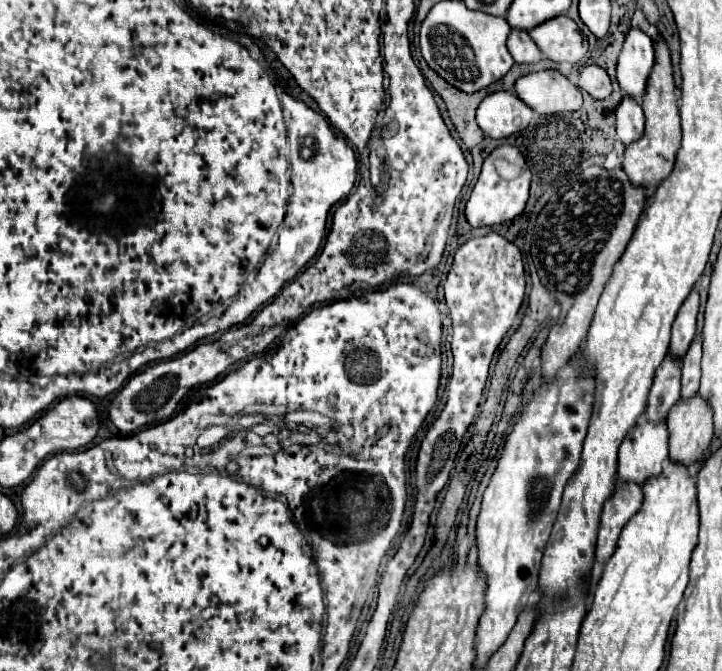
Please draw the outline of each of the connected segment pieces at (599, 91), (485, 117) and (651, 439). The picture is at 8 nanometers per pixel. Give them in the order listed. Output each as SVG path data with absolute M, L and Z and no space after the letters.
M594 65L594 67L584 67L580 71L580 81L578 81L578 87L588 91L594 99L606 99L610 93L612 93L612 81L608 77L608 73Z
M494 91L486 95L476 111L480 129L492 139L502 139L528 127L534 111L510 91Z
M644 419L630 431L630 435L626 435L626 439L620 445L620 453L618 453L618 475L624 483L636 483L636 485L644 485L648 479L658 477L662 473L664 461L668 459L668 431L666 431L666 423L658 423L658 427L654 427L652 423L646 423Z

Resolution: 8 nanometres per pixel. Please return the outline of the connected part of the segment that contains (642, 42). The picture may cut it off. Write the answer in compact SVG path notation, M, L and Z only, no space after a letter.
M630 29L624 41L624 49L618 59L616 79L624 95L640 101L646 93L646 83L654 67L654 45L650 35L640 29Z

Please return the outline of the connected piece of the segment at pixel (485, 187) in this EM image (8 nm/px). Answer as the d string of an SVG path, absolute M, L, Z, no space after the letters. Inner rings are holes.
M500 145L496 147L484 161L482 165L482 173L480 173L480 179L476 181L474 189L472 189L472 195L466 203L466 219L472 227L484 227L484 225L498 225L498 223L504 223L504 221L510 221L514 217L518 217L524 207L526 207L526 201L528 201L528 191L530 191L530 171L526 167L526 161L522 157L522 153L512 147L512 145ZM498 159L506 161L508 165L516 167L516 169L522 169L522 173L514 179L508 179L508 177L502 177L498 173Z

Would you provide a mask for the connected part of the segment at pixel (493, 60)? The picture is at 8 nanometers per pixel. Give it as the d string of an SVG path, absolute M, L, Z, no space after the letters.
M462 1L436 3L420 27L420 49L426 63L460 91L478 91L498 81L514 65L506 49L510 23L504 17L468 9Z

